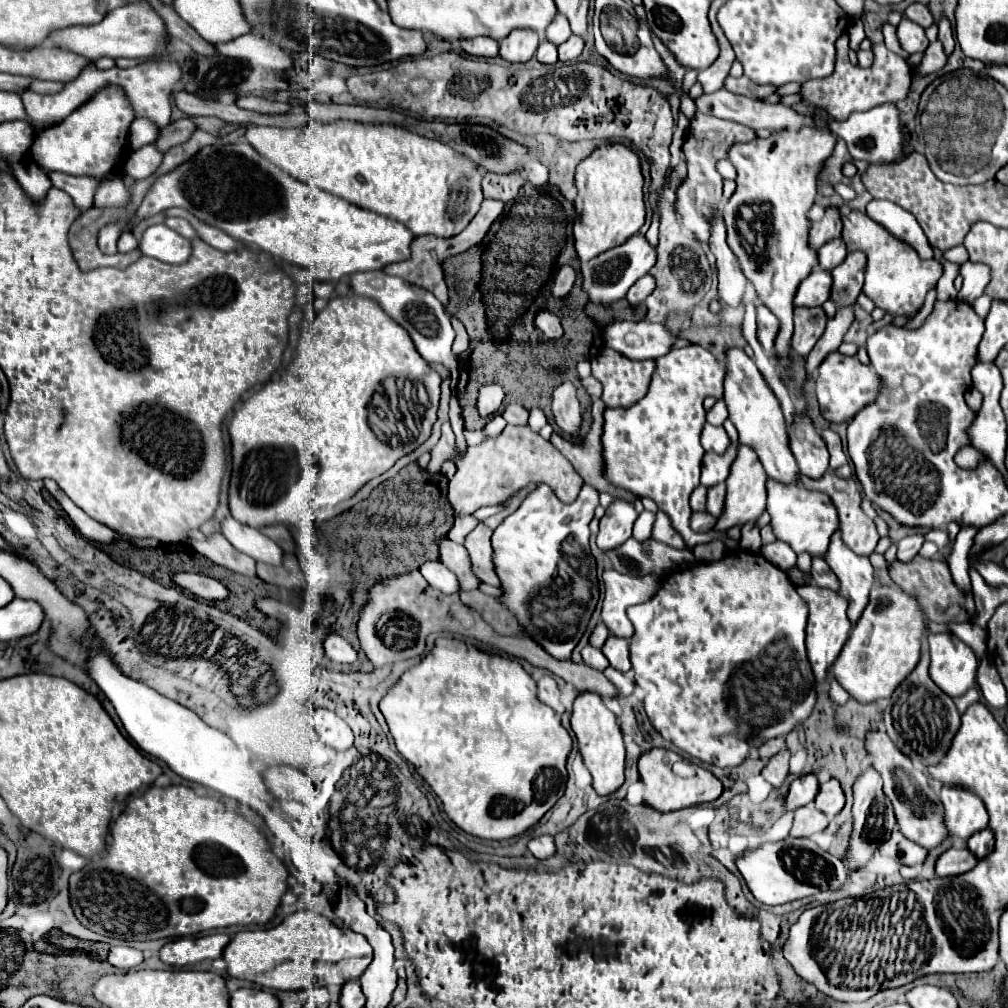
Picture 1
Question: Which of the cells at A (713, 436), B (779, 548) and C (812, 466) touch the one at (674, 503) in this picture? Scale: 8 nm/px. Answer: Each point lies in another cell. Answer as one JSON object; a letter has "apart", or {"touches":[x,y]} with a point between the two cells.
{"A":{"touches":[699,438]},"B":"apart","C":"apart"}

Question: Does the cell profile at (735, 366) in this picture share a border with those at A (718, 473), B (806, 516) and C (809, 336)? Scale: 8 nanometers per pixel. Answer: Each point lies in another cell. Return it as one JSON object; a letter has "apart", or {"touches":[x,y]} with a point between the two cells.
{"A":{"touches":[735,428]},"B":{"touches":[782,482]},"C":"apart"}

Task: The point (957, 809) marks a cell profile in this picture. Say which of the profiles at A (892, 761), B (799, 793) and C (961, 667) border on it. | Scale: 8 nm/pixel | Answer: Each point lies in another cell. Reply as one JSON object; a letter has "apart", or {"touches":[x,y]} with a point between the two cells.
{"A":{"touches":[943,815]},"B":"apart","C":"apart"}

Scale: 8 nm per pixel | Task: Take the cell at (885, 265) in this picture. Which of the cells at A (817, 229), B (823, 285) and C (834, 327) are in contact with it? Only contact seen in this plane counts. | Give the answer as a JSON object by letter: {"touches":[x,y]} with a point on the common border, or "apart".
{"A":{"touches":[841,224]},"B":"apart","C":"apart"}

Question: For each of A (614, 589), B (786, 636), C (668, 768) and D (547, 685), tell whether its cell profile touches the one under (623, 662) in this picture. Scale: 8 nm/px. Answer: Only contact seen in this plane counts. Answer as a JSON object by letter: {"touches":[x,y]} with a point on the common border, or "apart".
{"A":{"touches":[619,636]},"B":{"touches":[629,656]},"C":"apart","D":"apart"}

